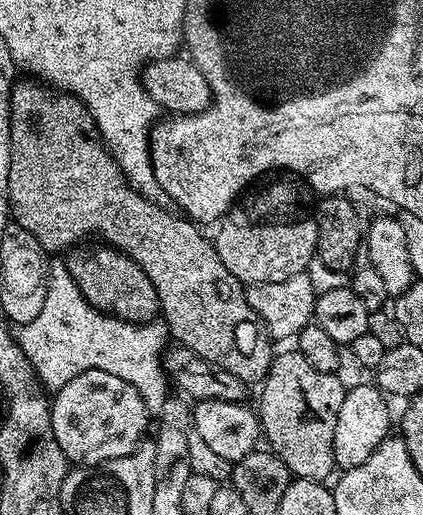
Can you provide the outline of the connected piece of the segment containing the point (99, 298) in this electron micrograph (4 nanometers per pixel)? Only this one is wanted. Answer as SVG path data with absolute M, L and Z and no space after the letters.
M87 246L72 247L66 253L65 263L73 282L77 282L83 297L96 310L106 312L107 315L115 316L119 320L126 320L129 324L145 324L154 321L160 315L159 299L157 298L157 290L153 290L153 282L149 282L145 270L141 270L141 266L137 266L137 262L133 262L127 253L120 252L119 249L110 246L99 246L103 248L83 247Z

